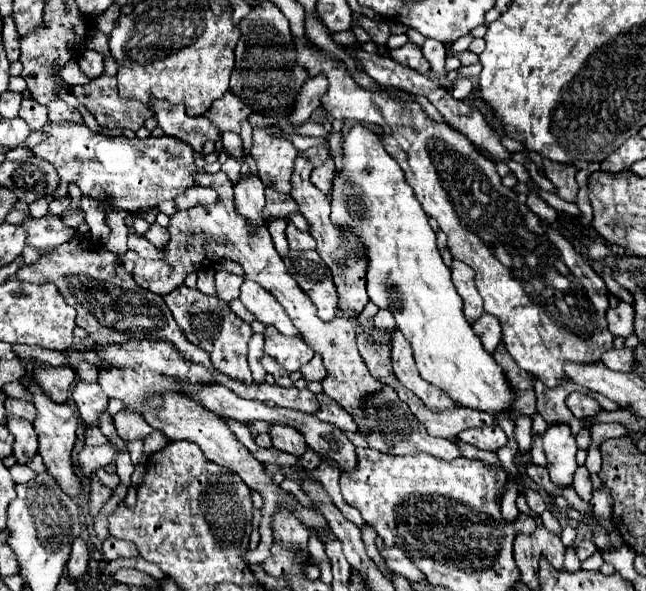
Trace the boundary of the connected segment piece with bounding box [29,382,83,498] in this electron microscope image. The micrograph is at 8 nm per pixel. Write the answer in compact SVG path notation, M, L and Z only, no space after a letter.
M33 382L29 384L29 390L33 394L33 404L37 408L37 420L35 420L35 432L39 438L39 454L47 466L47 470L57 478L59 486L63 488L63 492L71 498L79 496L83 492L81 480L75 474L75 466L71 460L71 452L75 446L75 432L77 432L77 418L73 414L73 410L67 404L55 404L49 402L49 398L45 398L45 394L41 394L41 390L37 390L37 386L33 386Z

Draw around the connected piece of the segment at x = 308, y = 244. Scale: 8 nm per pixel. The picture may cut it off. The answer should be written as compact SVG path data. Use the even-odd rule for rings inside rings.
M291 222L287 224L287 240L289 240L291 250L315 250L317 248L317 242L313 240L313 236L297 230Z

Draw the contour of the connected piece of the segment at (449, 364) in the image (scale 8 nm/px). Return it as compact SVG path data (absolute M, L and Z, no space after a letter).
M361 124L343 138L343 170L333 180L331 220L367 248L369 300L393 312L397 328L413 348L419 374L467 408L493 416L511 412L511 386L463 316L461 296L451 282L449 266L441 260L435 232L421 204L407 186L403 170L383 148L379 134Z

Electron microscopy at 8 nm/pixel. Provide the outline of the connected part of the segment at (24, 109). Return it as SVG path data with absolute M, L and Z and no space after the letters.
M23 98L19 116L21 116L33 130L41 130L41 128L47 124L47 108L41 106L41 104L37 104L33 98Z

